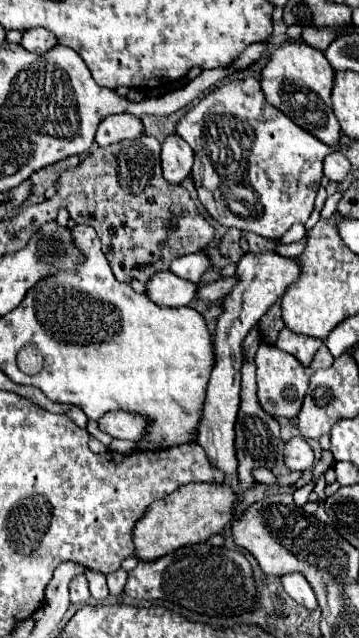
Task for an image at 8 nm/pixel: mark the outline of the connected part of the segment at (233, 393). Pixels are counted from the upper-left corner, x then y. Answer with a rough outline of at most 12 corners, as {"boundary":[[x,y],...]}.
{"boundary":[[291,258],[237,262],[213,336],[197,442],[237,472],[243,338],[299,276]]}

